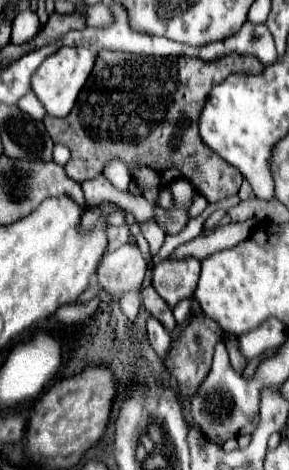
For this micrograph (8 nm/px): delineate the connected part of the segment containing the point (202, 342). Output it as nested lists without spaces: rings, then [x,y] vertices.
[[[202,313],[194,315],[194,319],[190,319],[190,325],[182,331],[180,339],[176,343],[172,343],[172,351],[170,357],[164,359],[168,371],[172,377],[176,377],[178,389],[190,399],[196,395],[198,387],[202,385],[202,381],[206,379],[206,375],[210,373],[210,365],[212,365],[212,355],[214,355],[214,347],[222,337],[222,329],[208,317],[204,317]]]

